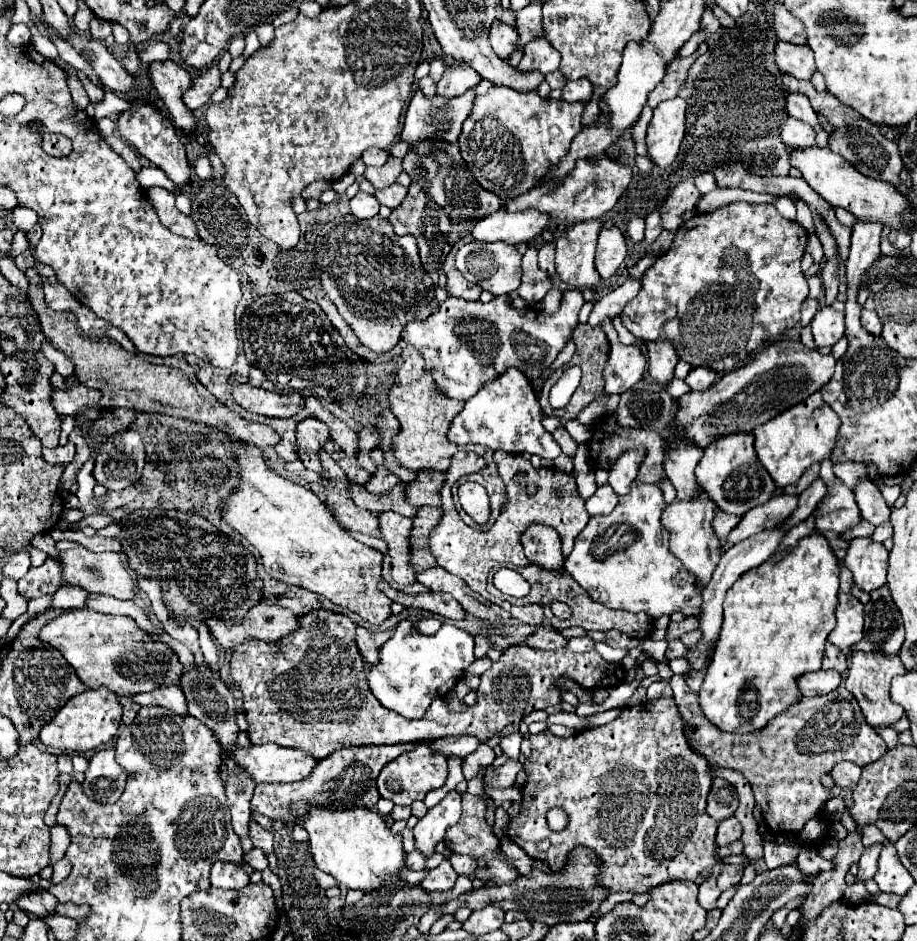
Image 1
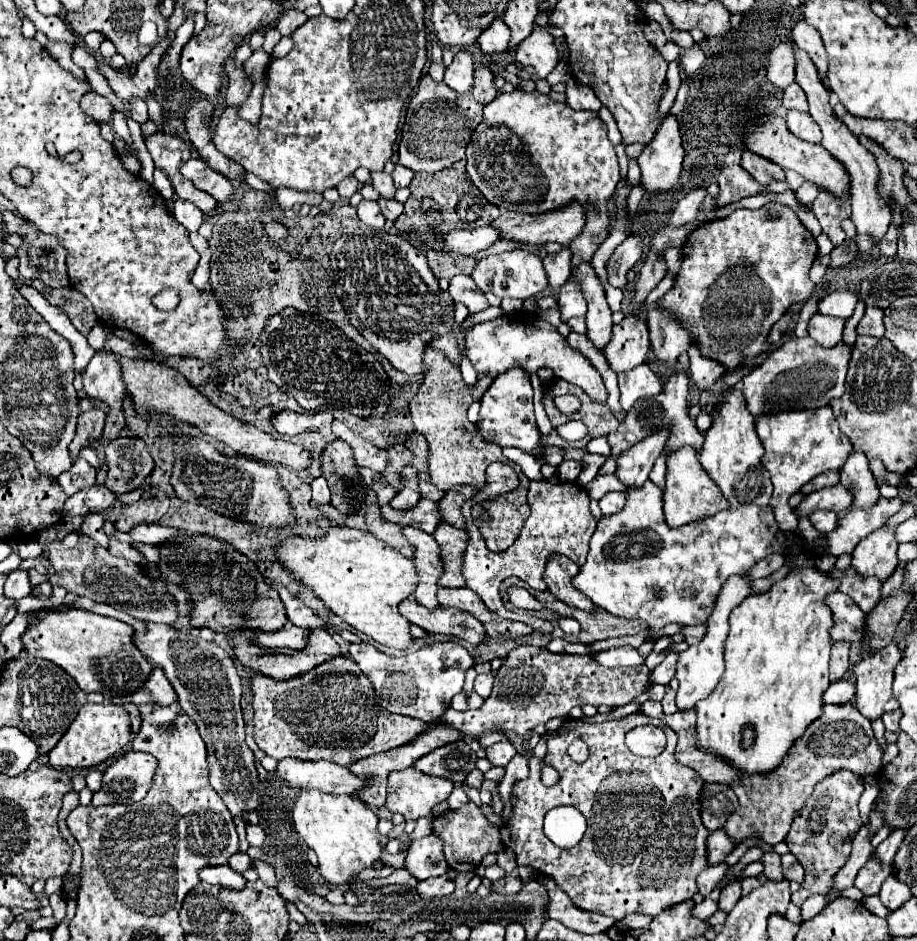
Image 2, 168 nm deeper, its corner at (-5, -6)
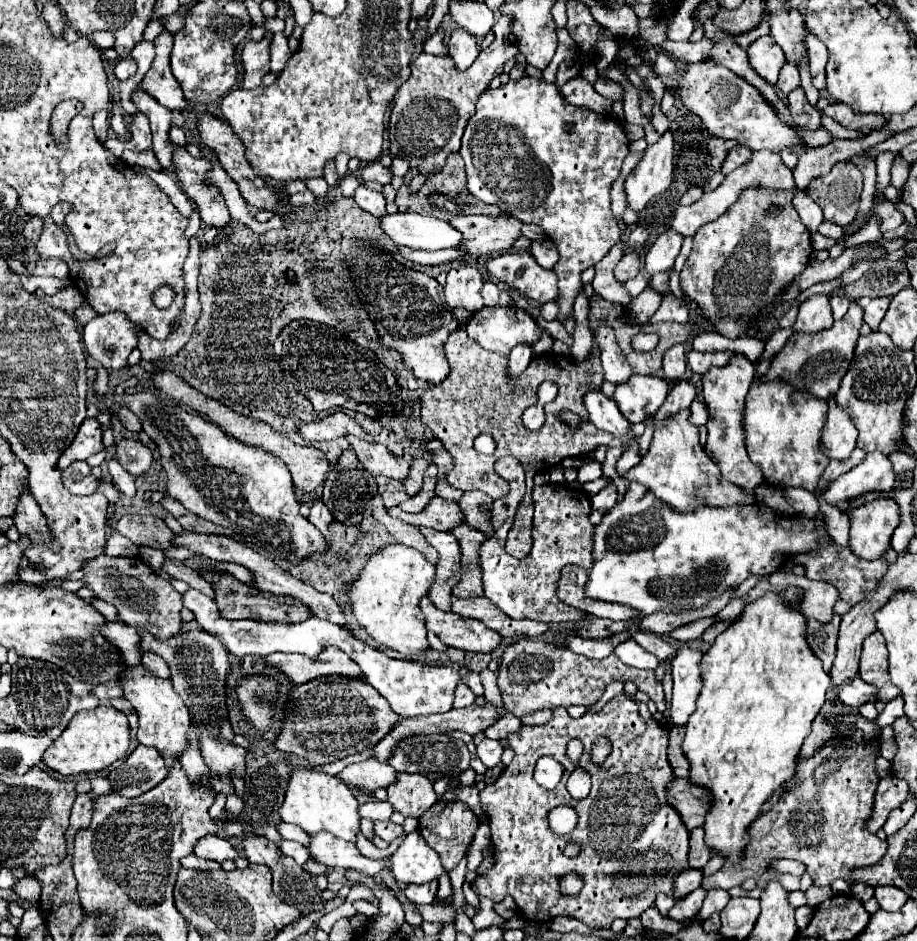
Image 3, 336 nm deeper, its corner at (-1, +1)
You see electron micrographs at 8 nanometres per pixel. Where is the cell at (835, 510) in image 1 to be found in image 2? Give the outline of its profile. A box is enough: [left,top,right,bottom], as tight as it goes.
[810,511,838,535]

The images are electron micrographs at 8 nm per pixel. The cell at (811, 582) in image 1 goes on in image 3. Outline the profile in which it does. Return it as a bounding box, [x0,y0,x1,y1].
[682,588,832,864]

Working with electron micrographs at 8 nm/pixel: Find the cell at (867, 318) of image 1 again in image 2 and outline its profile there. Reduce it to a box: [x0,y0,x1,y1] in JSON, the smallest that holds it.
[856,307,884,337]

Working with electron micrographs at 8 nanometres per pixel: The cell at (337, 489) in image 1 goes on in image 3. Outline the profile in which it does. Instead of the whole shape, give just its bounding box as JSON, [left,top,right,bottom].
[374,508,438,564]

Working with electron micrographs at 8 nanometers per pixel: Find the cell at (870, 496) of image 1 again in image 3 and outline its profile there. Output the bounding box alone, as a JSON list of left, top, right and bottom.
[820,396,858,460]

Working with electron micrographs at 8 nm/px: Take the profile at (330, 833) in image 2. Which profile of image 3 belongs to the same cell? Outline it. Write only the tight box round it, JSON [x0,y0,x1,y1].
[278,768,360,842]

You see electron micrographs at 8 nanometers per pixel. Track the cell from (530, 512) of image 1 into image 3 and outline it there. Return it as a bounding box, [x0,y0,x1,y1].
[480,456,594,622]

